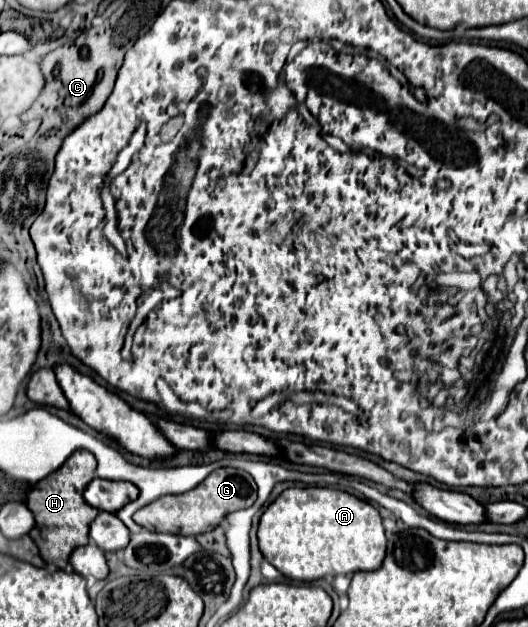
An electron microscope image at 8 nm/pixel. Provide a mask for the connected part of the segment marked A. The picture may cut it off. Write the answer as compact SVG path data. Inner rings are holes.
M286 489L260 517L260 551L284 577L316 581L326 575L376 571L386 555L386 535L380 513L368 503L340 489Z

